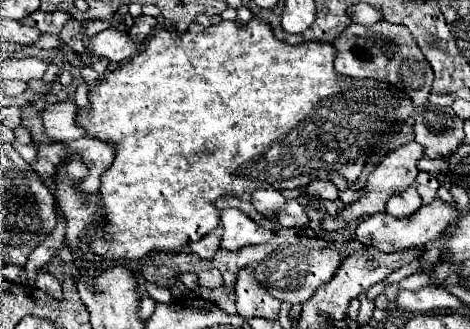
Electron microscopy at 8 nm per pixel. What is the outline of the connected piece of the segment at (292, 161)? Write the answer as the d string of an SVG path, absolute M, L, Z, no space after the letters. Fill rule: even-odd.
M252 18L248 24L238 24L236 20L222 20L220 24L212 24L208 28L202 28L200 24L192 24L184 36L174 36L168 30L156 32L138 56L134 56L128 64L122 64L118 70L108 74L96 88L90 90L88 98L92 102L92 110L78 112L78 124L86 128L88 136L116 144L114 164L104 172L102 186L100 186L102 208L106 212L104 216L106 226L102 232L90 236L92 250L112 260L118 260L118 258L140 260L160 250L180 250L184 244L198 240L210 230L220 226L220 210L214 206L214 202L220 196L236 196L240 200L250 202L252 192L258 188L296 190L296 188L308 186L310 180L330 180L332 172L338 172L350 184L356 182L360 174L364 172L366 164L374 158L374 154L378 154L380 148L388 142L388 138L396 134L396 126L400 126L400 122L412 122L412 114L416 110L414 110L414 102L408 96L404 96L404 92L396 90L396 86L386 86L386 82L372 82L372 86L366 86L366 88L352 88L354 86L352 80L336 74L334 60L336 60L336 48L330 42L312 40L312 42L290 46L278 40L272 32L272 26L268 26L266 20L260 20L260 18ZM270 126L276 126L276 128L280 126L280 130L282 128L286 130L286 134L276 134L286 144L270 142Z

